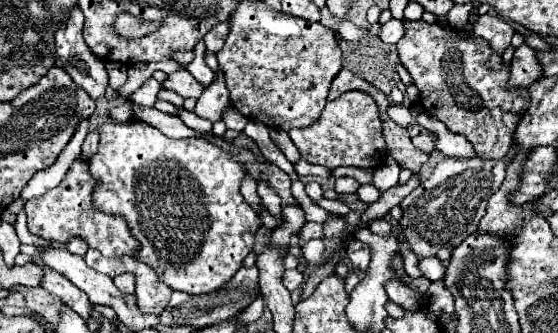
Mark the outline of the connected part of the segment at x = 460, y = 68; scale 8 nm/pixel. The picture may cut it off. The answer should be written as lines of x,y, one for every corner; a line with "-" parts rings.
405,19
405,35
397,43
399,61
405,65
409,75
413,77
417,89
419,89
419,101
425,109
425,113
437,117
447,125
449,131
463,135
475,149
477,157
481,159
503,159
513,143
513,133
519,123
519,117
525,113
525,109
531,103
529,89
511,89
507,87
509,79
509,65
503,63
503,57
497,51
491,51
489,43
481,37
469,35
461,29
455,29
447,23
425,23
419,21
407,21

